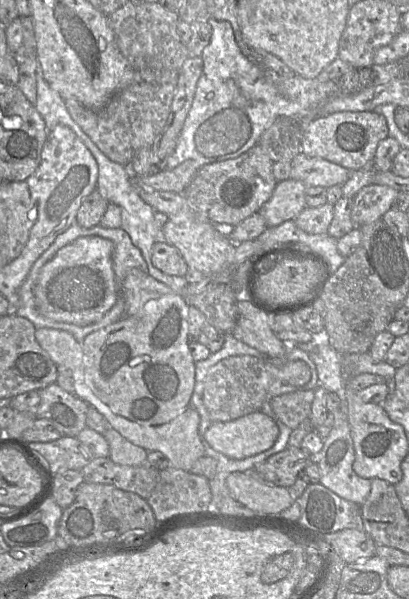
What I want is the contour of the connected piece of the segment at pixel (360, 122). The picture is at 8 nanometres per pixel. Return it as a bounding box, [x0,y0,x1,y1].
[301,111,388,171]

